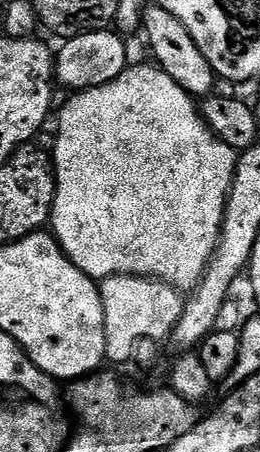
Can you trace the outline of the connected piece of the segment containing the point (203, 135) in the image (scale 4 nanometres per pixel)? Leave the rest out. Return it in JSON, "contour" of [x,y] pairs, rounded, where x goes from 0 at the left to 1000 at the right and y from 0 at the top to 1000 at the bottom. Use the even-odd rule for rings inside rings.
{"contour":[[[588,142],[492,148],[442,177],[285,206],[269,217],[281,219],[238,239],[235,254],[219,261],[219,316],[196,330],[204,381],[219,396],[196,515],[235,542],[235,553],[273,575],[273,584],[288,584],[288,593],[304,593],[362,619],[435,615],[450,606],[523,606],[531,615],[596,615],[612,624],[638,624],[685,646],[738,644],[788,608],[804,569],[819,564],[850,520],[873,434],[912,369],[915,334],[888,330],[873,316],[812,294],[804,277],[773,259],[742,210],[688,195],[688,186],[673,186],[673,177],[642,168],[642,159]]]}

